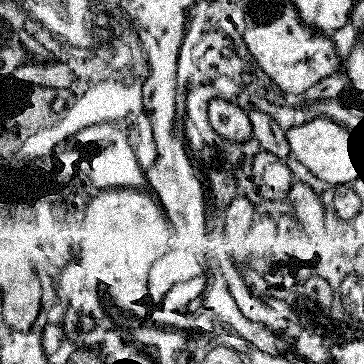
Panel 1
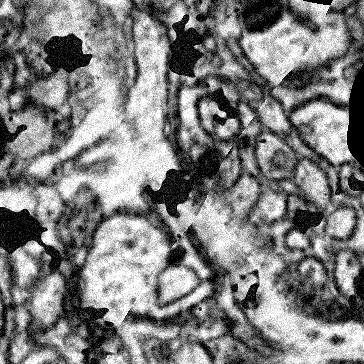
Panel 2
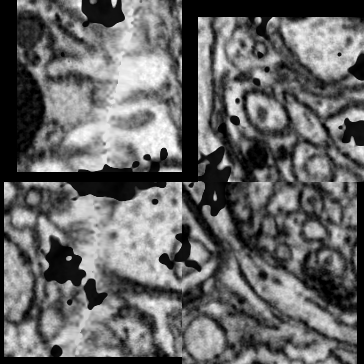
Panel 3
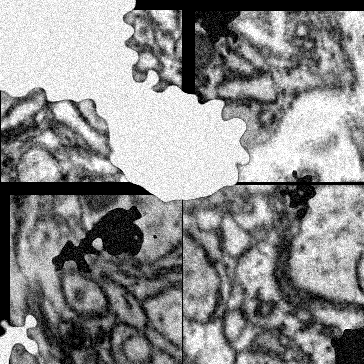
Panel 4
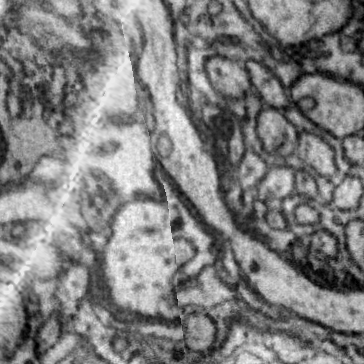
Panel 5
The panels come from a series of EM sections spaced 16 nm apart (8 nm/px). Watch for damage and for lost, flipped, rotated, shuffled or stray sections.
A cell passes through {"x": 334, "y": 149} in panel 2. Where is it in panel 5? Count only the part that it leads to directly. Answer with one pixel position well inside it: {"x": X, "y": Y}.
{"x": 342, "y": 109}

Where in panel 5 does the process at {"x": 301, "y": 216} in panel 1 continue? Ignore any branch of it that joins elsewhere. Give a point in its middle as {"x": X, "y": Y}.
{"x": 311, "y": 149}

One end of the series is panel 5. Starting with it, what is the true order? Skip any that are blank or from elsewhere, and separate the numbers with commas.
5, 2, 3, 4, 1

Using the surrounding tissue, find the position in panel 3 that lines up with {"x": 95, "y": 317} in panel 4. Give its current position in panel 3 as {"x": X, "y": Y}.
{"x": 277, "y": 136}

